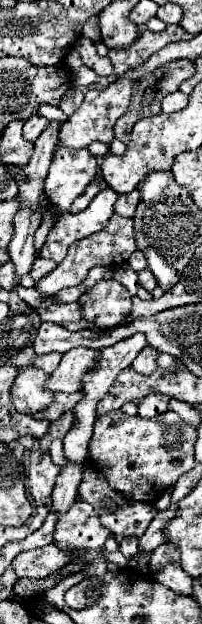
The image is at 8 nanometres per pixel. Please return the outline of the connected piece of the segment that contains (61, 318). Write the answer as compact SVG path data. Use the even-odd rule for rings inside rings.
M19 287L19 297L27 301L41 317L41 321L51 321L57 325L63 325L69 331L81 331L81 329L93 329L93 331L103 331L95 323L89 323L83 313L79 301L73 303L55 303L53 295L43 295L37 289L25 289Z

